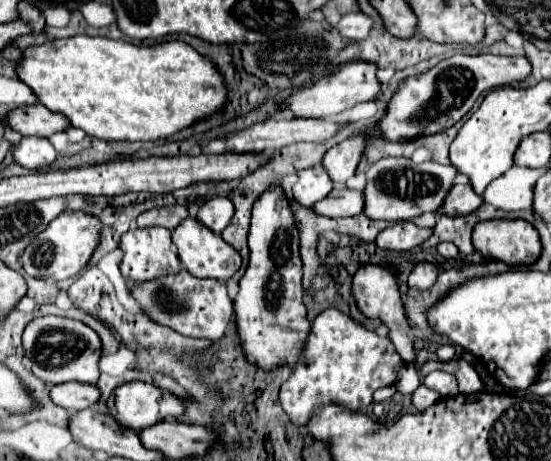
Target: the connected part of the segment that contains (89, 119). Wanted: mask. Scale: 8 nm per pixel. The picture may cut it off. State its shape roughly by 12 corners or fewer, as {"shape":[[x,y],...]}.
{"shape":[[190,44],[30,46],[18,78],[100,140],[160,140],[216,112]]}

